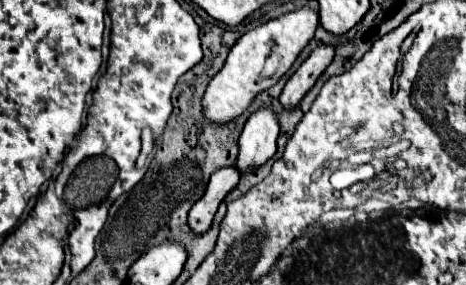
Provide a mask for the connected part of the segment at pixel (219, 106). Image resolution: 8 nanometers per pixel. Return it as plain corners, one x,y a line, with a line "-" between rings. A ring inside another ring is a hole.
302,7
244,33
230,49
224,67
212,77
212,81
206,87
206,93
202,97
204,119
208,123
222,125
242,115
258,93
274,87
278,79
292,67
300,51
314,37
316,27
318,27
318,13
308,7

